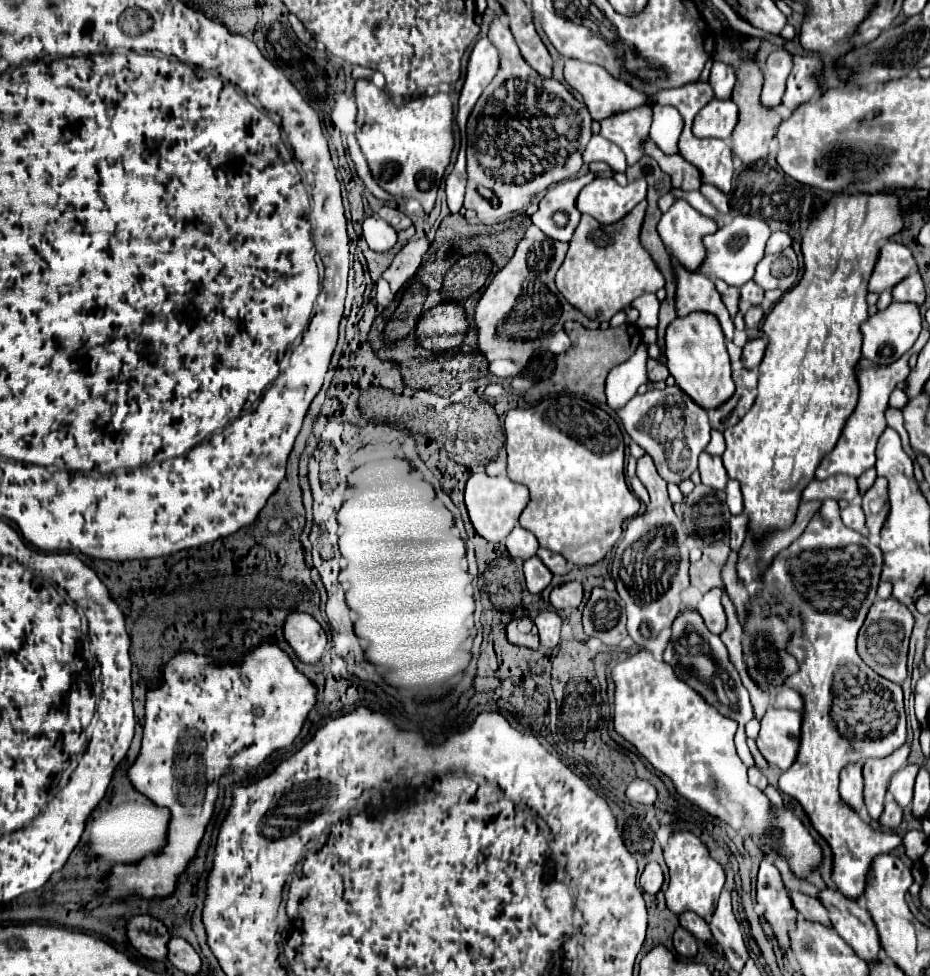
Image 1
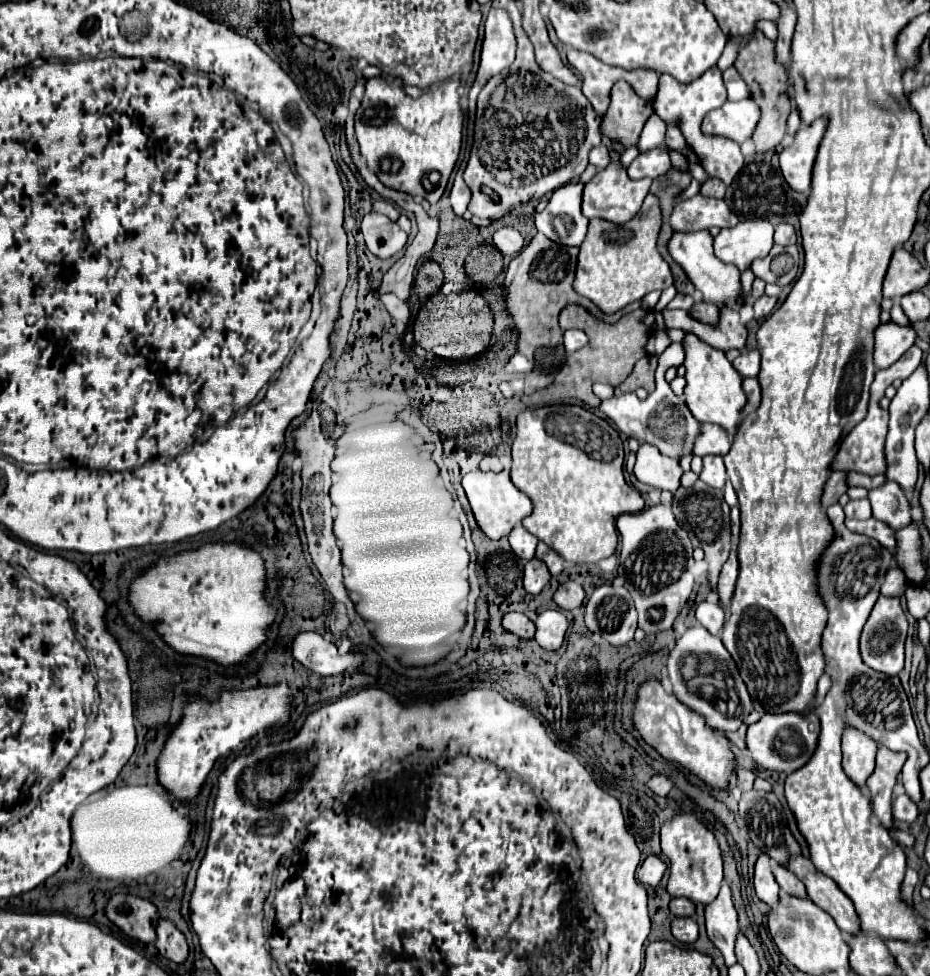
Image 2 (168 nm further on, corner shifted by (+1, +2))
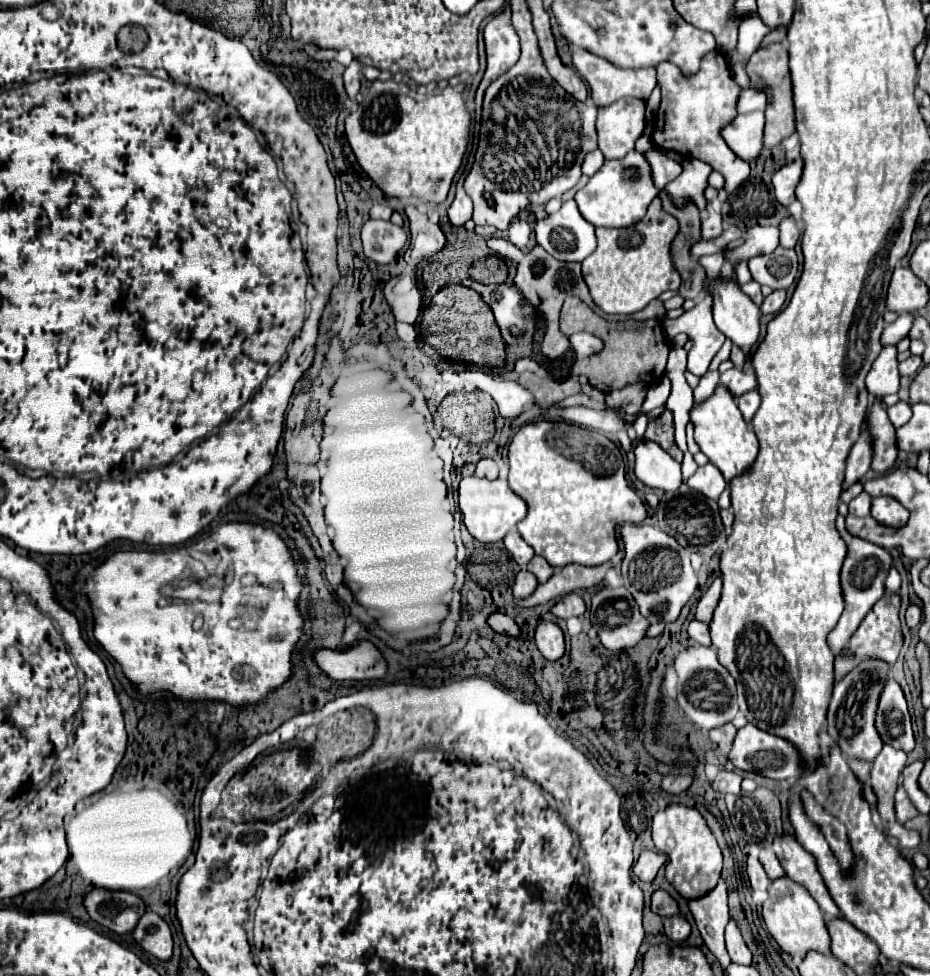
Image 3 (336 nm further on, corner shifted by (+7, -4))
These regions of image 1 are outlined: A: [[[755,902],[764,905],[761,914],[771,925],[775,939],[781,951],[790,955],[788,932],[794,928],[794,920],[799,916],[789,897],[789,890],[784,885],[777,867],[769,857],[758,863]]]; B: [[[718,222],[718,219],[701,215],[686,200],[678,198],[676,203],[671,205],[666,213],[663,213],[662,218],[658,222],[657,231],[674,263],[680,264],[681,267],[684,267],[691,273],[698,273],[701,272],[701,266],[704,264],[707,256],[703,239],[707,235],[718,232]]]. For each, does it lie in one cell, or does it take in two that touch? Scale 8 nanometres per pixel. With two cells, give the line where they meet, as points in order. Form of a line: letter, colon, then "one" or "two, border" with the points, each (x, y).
A: one
B: one

